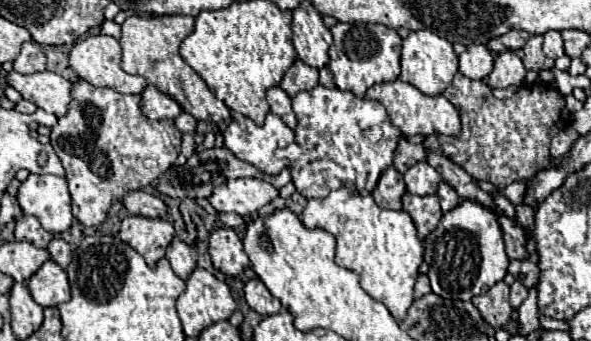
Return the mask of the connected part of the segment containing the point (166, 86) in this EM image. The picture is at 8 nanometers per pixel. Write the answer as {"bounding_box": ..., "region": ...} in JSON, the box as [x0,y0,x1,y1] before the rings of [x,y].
{"bounding_box":[122,16,230,122],"region":[[[162,16],[162,18],[126,18],[122,24],[122,70],[142,76],[148,84],[174,98],[184,112],[202,122],[222,122],[230,116],[230,110],[208,90],[206,82],[182,60],[180,44],[194,30],[194,16]]]}

